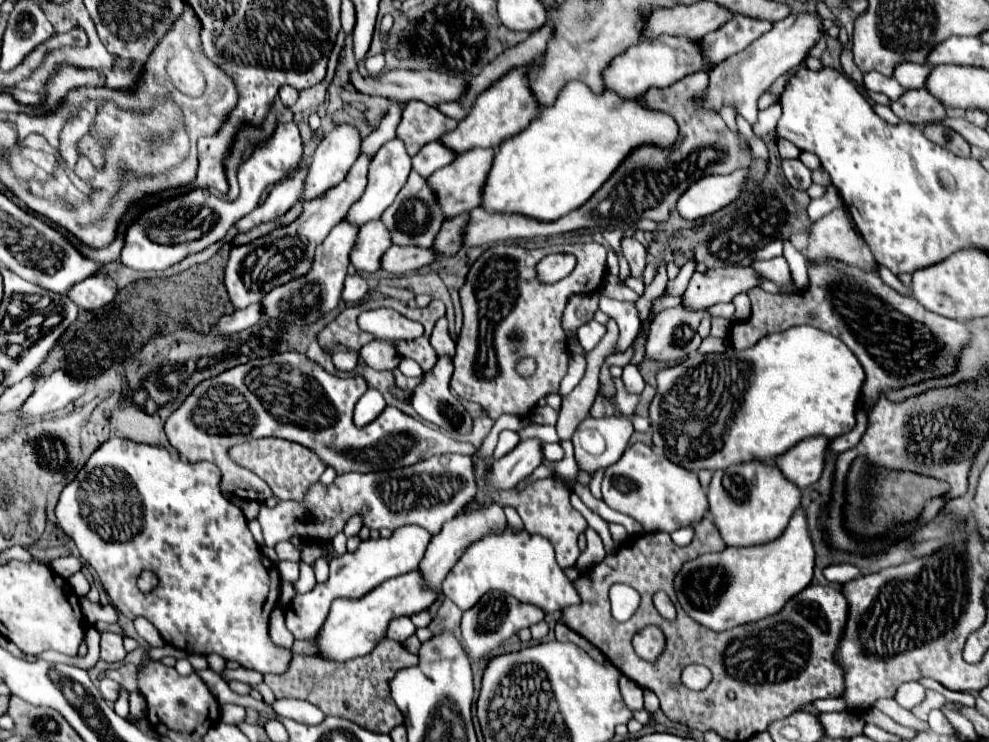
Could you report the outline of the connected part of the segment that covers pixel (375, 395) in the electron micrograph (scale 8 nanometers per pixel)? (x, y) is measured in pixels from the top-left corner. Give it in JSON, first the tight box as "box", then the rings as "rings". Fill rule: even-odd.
{"box":[355,389,385,427],"rings":[[[369,389],[361,399],[359,403],[355,405],[355,425],[363,427],[367,423],[371,423],[381,411],[385,409],[385,399],[379,391],[375,389]]]}

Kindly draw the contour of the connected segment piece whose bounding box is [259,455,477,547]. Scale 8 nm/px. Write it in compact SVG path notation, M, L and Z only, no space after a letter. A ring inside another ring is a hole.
M435 455L411 467L391 471L349 471L345 475L337 475L331 485L317 481L307 489L303 501L279 501L273 509L263 505L259 511L259 523L267 547L275 547L291 537L299 537L301 541L331 543L353 515L361 515L365 527L387 527L393 531L403 525L419 525L435 535L443 523L459 515L475 499L475 495L477 485L473 475L473 459L469 455ZM389 501L413 503L411 507L407 505L401 511L393 511Z

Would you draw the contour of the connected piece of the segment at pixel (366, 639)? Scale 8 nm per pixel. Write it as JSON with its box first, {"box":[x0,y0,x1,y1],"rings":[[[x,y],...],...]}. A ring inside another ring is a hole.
{"box":[317,569,439,661],"rings":[[[415,569],[407,575],[387,579],[385,583],[363,595],[363,599],[335,599],[335,603],[331,605],[331,613],[317,635],[319,653],[329,661],[347,661],[367,655],[367,651],[371,651],[385,637],[387,623],[391,619],[425,611],[437,601],[437,597],[439,593],[435,589],[429,589],[421,571]]]}

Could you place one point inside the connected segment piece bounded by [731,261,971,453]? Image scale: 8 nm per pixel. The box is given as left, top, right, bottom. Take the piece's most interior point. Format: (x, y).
(910, 345)

